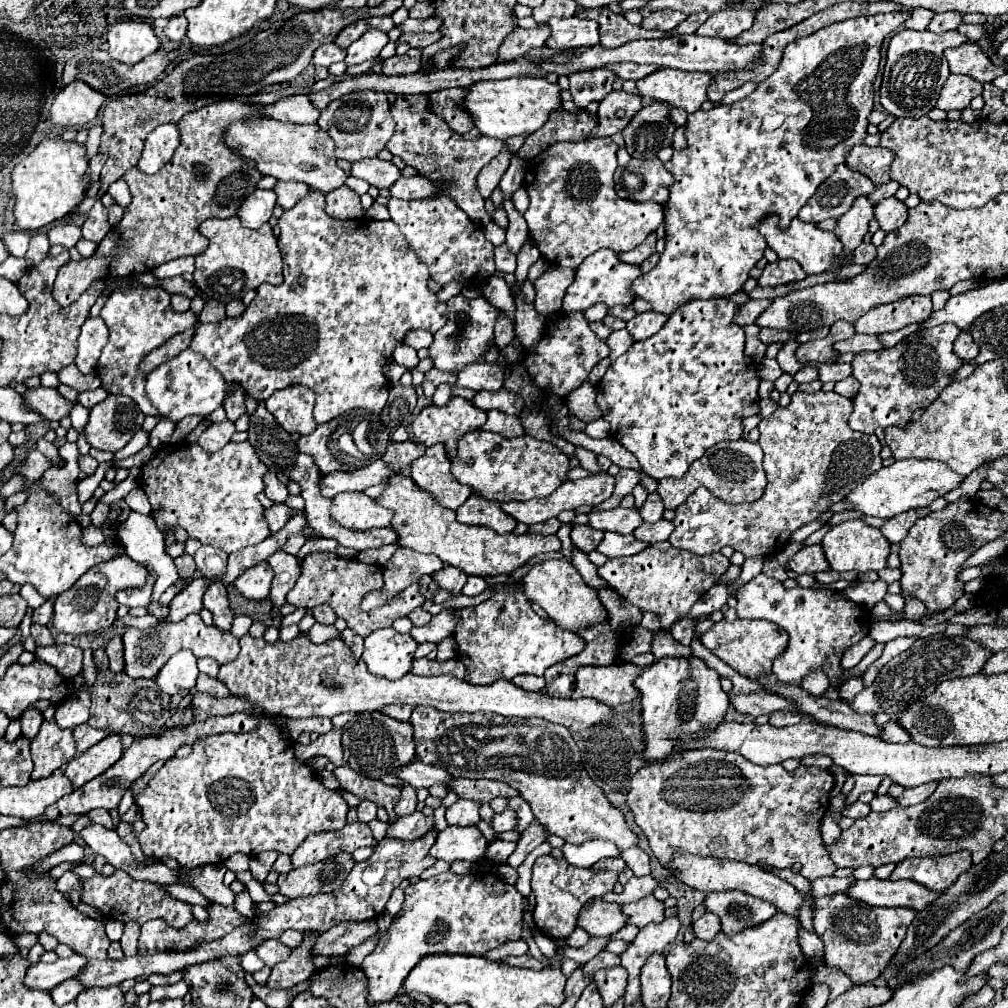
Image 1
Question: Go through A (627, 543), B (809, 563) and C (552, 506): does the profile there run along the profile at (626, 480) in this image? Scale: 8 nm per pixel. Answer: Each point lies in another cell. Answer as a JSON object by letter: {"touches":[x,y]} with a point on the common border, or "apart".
{"A":"apart","B":"apart","C":{"touches":[610,496]}}

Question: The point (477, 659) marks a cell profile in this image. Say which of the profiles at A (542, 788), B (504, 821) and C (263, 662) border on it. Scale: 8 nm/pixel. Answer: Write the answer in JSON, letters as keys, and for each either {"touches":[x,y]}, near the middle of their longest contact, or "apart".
{"A":"apart","B":"apart","C":{"touches":[487,683]}}

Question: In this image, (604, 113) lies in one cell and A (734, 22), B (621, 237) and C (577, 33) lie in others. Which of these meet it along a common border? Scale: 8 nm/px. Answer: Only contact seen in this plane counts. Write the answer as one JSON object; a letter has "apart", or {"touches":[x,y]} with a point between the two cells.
{"A":"apart","B":{"touches":[601,136]},"C":"apart"}

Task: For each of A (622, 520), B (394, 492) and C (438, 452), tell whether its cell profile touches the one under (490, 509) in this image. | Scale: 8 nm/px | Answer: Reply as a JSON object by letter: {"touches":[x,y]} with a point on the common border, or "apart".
{"A":"apart","B":{"touches":[480,525]},"C":{"touches":[464,501]}}

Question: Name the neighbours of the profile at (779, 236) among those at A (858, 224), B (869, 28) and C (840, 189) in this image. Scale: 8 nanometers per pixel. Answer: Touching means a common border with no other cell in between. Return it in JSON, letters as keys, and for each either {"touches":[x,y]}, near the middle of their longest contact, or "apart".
{"A":{"touches":[842,247]},"B":{"touches":[778,223]},"C":{"touches":[806,221]}}

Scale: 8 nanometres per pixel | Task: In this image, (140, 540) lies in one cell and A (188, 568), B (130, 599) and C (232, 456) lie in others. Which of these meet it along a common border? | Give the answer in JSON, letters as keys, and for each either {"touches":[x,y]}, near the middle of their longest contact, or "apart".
{"A":{"touches":[176,568]},"B":{"touches":[151,592]},"C":{"touches":[158,529]}}

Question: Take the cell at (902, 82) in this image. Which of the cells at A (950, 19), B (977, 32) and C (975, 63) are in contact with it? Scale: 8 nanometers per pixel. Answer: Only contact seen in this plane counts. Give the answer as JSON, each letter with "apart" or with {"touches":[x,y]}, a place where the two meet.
{"A":{"touches":[941,31]},"B":{"touches":[963,33]},"C":{"touches":[946,58]}}

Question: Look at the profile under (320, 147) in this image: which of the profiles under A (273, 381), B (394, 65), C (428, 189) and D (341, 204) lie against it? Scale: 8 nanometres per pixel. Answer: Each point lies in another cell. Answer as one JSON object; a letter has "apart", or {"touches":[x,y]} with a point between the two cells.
{"A":{"touches":[318,190]},"B":"apart","C":"apart","D":{"touches":[334,188]}}

